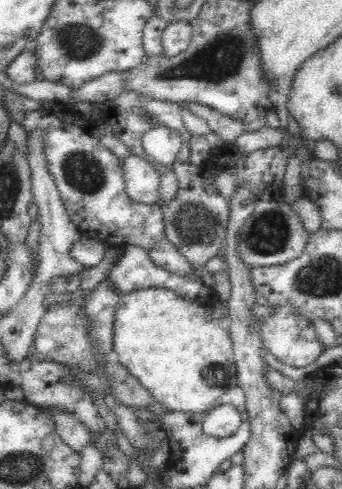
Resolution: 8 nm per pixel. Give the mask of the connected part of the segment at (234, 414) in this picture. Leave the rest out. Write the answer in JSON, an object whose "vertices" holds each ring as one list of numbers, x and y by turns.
{"vertices":[[214,405,205,416,202,431,209,437,228,437,238,431,242,423,240,411,233,405]]}

